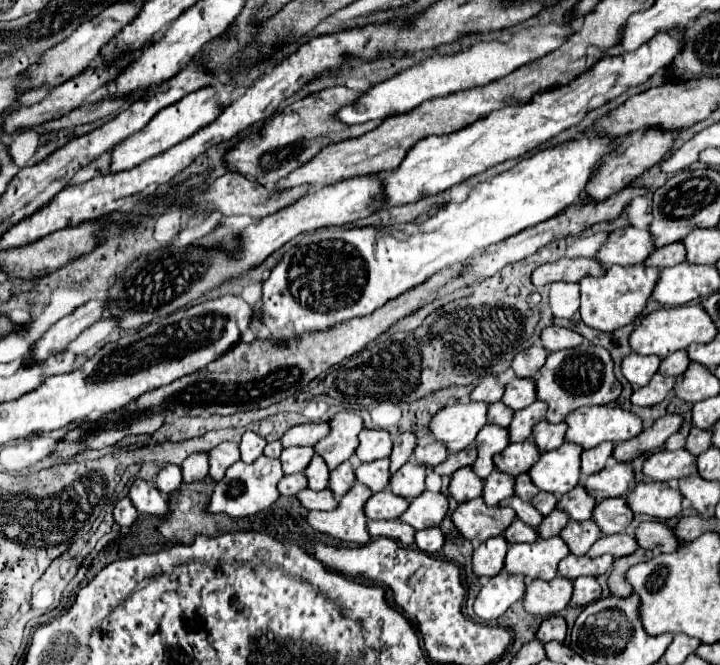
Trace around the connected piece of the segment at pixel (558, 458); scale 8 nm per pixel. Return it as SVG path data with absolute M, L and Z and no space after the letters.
M562 444L538 458L538 462L528 470L530 480L542 492L566 494L576 484L580 484L580 454L578 444Z

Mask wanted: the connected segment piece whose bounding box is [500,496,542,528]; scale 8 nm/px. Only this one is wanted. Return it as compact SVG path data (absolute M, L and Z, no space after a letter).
M512 496L512 498L506 498L500 502L500 506L510 506L514 512L516 512L516 518L538 528L540 522L542 522L542 514L538 514L538 510L534 510L534 506L530 506L530 502L522 502L520 498Z

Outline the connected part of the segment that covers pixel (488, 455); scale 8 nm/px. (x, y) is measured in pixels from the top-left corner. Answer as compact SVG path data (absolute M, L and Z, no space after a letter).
M486 424L476 438L476 450L478 450L478 458L472 464L472 470L476 472L478 478L488 478L488 474L494 468L492 456L502 452L506 446L510 444L508 440L508 430L502 426L494 426L494 424Z

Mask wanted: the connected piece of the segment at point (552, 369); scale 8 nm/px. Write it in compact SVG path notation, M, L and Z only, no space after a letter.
M592 344L548 354L546 364L536 374L536 394L538 400L544 400L548 404L546 420L552 424L562 422L568 412L580 406L610 404L620 396L620 390L622 386L614 376L614 364L608 350Z

